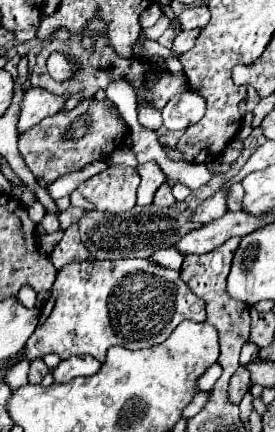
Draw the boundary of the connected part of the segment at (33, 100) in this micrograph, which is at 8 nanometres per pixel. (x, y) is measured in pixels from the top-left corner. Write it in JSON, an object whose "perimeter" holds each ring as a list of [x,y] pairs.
{"perimeter":[[[29,88],[25,92],[23,104],[21,104],[21,116],[19,116],[19,124],[17,124],[19,132],[29,130],[37,122],[41,122],[45,116],[61,112],[65,108],[67,98],[69,98],[67,94],[57,96],[45,88]]]}

